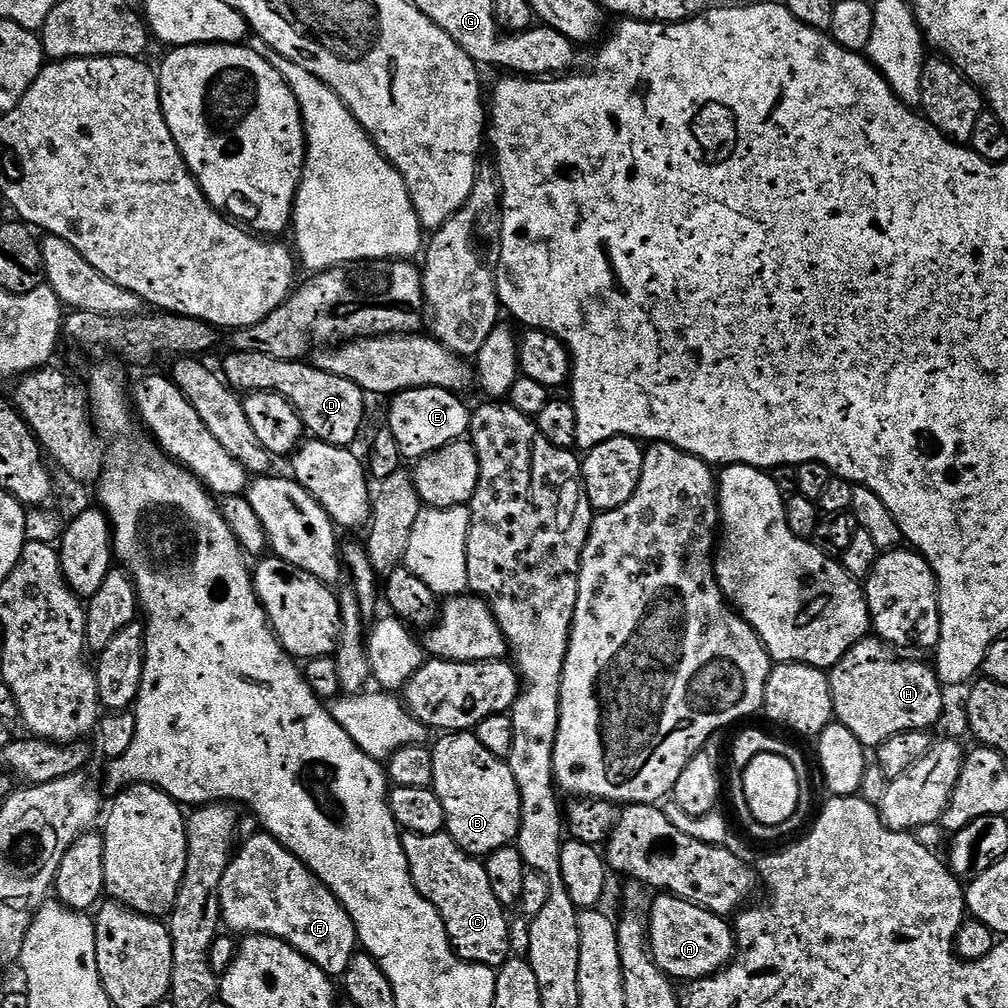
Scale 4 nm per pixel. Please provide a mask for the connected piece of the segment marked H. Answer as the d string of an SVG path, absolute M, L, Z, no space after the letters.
M865 638L855 641L828 672L835 719L846 726L846 730L850 730L850 734L854 734L854 738L858 738L858 742L862 742L868 750L879 748L882 742L886 742L886 738L899 732L935 729L935 724L944 712L945 689L937 669L935 672L930 665L923 664L920 660L899 660L895 655L899 656L883 640Z

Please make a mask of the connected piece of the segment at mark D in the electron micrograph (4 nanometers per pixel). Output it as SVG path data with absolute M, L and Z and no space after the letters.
M229 351L227 355L228 357L224 360L222 376L229 388L240 394L250 392L277 392L282 394L296 407L305 429L315 439L339 448L355 445L355 440L359 438L360 431L364 428L364 400L366 400L366 394L357 384L346 378L338 378L338 374L326 374L326 370L318 370L315 363L312 362L279 360L278 358L270 358L270 354L250 354L249 352Z

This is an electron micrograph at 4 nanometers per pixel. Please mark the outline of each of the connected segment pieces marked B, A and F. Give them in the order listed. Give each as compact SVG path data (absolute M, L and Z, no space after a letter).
M475 731L449 732L439 737L437 744L431 745L434 758L434 778L432 791L438 794L442 810L446 810L446 831L463 852L473 858L486 858L494 850L515 845L520 825L520 799L514 774L510 774L507 759L490 754L482 742L478 742Z
M667 894L657 895L651 901L648 942L656 965L676 982L704 980L707 976L713 976L738 951L733 925L725 917Z
M267 834L247 837L233 855L220 887L220 915L229 933L285 940L333 978L343 977L358 951L356 927L338 898L282 842Z

